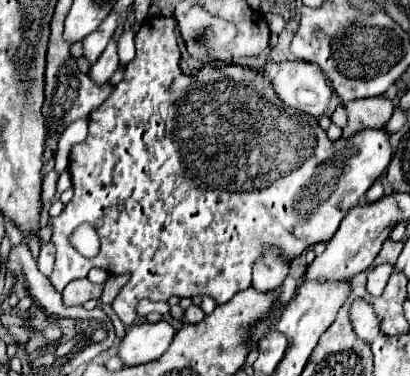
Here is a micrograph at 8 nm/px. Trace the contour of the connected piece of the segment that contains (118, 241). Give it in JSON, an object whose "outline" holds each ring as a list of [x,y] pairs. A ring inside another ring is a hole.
{"outline":[[[147,16],[147,18],[149,20],[145,20],[141,30],[135,34],[137,56],[125,66],[125,76],[115,86],[113,96],[109,96],[101,104],[101,108],[91,112],[87,138],[83,142],[75,144],[69,152],[69,174],[71,174],[71,182],[73,182],[73,190],[75,190],[73,200],[65,206],[61,216],[49,220],[53,224],[51,242],[57,246],[57,260],[55,260],[55,268],[51,274],[51,284],[55,286],[55,290],[61,292],[71,280],[85,278],[91,268],[103,268],[109,274],[129,274],[131,276],[129,282],[121,288],[121,292],[113,300],[113,310],[125,326],[131,326],[135,322],[137,304],[141,300],[159,302],[159,300],[169,300],[171,296],[193,298],[197,294],[207,294],[217,304],[229,302],[237,292],[243,292],[251,286],[251,270],[269,246],[281,248],[281,258],[285,262],[293,262],[309,246],[313,246],[317,242],[329,242],[331,236],[337,232],[341,220],[347,216],[347,212],[351,208],[355,208],[361,202],[361,198],[367,194],[367,190],[373,186],[373,182],[385,174],[385,170],[393,158],[389,132],[385,128],[359,130],[351,138],[339,138],[333,142],[327,138],[325,130],[317,124],[317,118],[307,116],[307,114],[299,114],[293,108],[287,110],[283,104],[279,104],[275,92],[271,92],[271,84],[267,84],[267,80],[263,80],[263,76],[259,72],[253,72],[249,68],[243,68],[243,66],[223,66],[223,68],[205,66],[195,76],[185,76],[179,67],[181,54],[173,18],[171,16]],[[85,222],[97,230],[99,240],[101,240],[101,252],[93,258],[83,258],[69,242],[75,228]]]}

